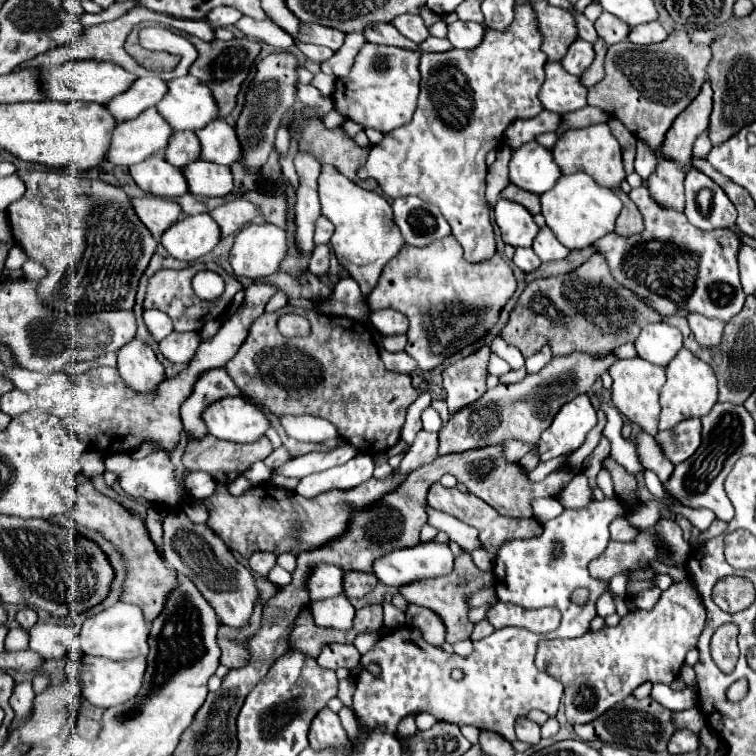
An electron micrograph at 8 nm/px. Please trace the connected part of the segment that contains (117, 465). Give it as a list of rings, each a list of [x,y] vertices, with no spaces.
[[[115,452],[115,454],[105,456],[105,468],[119,476],[121,488],[129,496],[137,496],[137,498],[143,498],[145,502],[155,502],[155,504],[161,504],[167,508],[173,508],[179,502],[179,488],[183,486],[183,480],[177,480],[177,478],[183,478],[183,476],[179,476],[175,472],[173,464],[169,462],[169,458],[165,454],[161,454],[161,456],[151,454],[143,460],[133,460],[127,452]]]

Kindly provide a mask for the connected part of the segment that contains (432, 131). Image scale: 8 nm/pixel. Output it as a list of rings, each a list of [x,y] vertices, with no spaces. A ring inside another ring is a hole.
[[[527,2],[515,6],[515,18],[507,30],[499,32],[485,28],[483,42],[473,50],[453,48],[445,54],[421,52],[421,94],[413,120],[387,132],[385,138],[371,148],[369,160],[363,166],[363,174],[367,174],[367,178],[375,178],[385,196],[401,198],[415,194],[421,200],[435,204],[449,222],[453,236],[463,246],[467,262],[487,260],[495,254],[493,228],[489,222],[489,210],[485,206],[485,156],[497,146],[497,142],[503,138],[505,128],[513,120],[531,118],[543,110],[541,102],[537,100],[537,92],[545,76],[543,66],[547,62],[547,54],[541,50],[541,44],[543,34],[539,30],[535,10]]]

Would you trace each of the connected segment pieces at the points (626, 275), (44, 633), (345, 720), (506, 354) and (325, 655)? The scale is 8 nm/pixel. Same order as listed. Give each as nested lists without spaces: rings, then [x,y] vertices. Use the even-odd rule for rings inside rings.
[[[645,184],[632,189],[629,197],[643,214],[645,230],[629,238],[611,232],[591,244],[607,260],[613,278],[665,318],[695,312],[729,322],[741,312],[745,302],[737,260],[743,246],[741,234],[731,228],[703,232],[691,226],[683,212],[657,204]]]
[[[39,624],[29,630],[29,648],[45,660],[61,660],[79,652],[79,636],[67,624]]]
[[[343,706],[341,710],[339,710],[339,718],[341,718],[343,728],[345,728],[347,734],[349,734],[349,740],[355,740],[355,736],[357,736],[357,724],[355,724],[353,710],[347,708],[347,706]]]
[[[498,333],[492,342],[491,352],[503,358],[512,370],[517,370],[525,366],[525,359],[521,352],[516,347],[507,345],[500,337],[500,333]]]
[[[329,644],[323,647],[323,652],[319,654],[317,662],[323,668],[335,670],[344,667],[353,670],[359,664],[361,654],[352,644]]]

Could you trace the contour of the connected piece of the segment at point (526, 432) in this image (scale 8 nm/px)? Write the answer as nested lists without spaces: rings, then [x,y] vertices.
[[[569,354],[563,358],[555,358],[549,366],[545,366],[537,374],[527,374],[523,382],[517,384],[499,384],[493,390],[487,390],[479,400],[471,406],[453,414],[447,426],[439,432],[439,454],[465,452],[471,448],[483,448],[491,444],[501,444],[507,438],[537,442],[541,432],[551,426],[559,408],[571,402],[577,394],[585,394],[591,390],[593,382],[609,370],[613,364],[613,356],[607,358],[587,358],[587,354]]]

